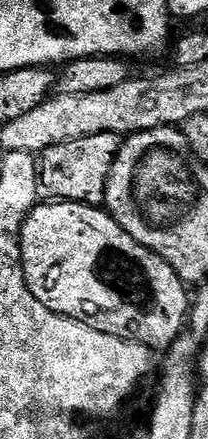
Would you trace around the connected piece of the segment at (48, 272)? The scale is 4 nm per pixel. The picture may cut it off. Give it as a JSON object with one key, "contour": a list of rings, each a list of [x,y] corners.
{"contour":[[[55,199],[36,204],[28,212],[20,232],[20,254],[30,295],[58,315],[86,323],[86,327],[94,327],[94,331],[114,335],[123,341],[137,341],[153,351],[171,349],[180,334],[185,332],[190,293],[184,280],[170,263],[166,263],[166,259],[154,255],[154,251],[142,247],[134,235],[122,231],[107,208]]]}

